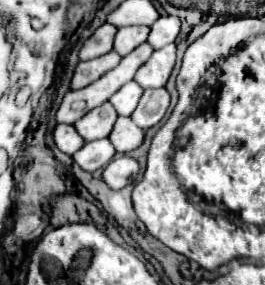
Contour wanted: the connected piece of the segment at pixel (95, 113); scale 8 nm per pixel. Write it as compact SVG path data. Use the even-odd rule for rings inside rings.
M102 104L94 110L90 110L84 118L80 118L74 128L78 130L78 134L86 140L86 142L92 142L92 140L100 140L100 138L108 138L108 134L112 132L112 126L116 124L116 110L112 104Z

